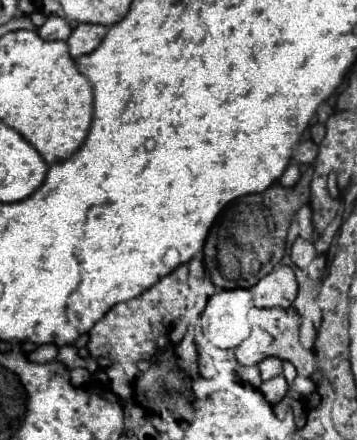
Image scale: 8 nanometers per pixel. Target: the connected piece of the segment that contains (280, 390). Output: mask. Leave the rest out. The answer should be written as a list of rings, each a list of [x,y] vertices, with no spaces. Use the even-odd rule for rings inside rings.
[[[281,374],[281,376],[277,376],[277,378],[273,378],[273,380],[269,380],[269,382],[263,382],[261,384],[261,390],[267,394],[267,398],[271,400],[271,402],[279,402],[279,400],[283,400],[283,396],[287,394],[287,390],[289,390],[289,382],[285,380],[285,376]]]

